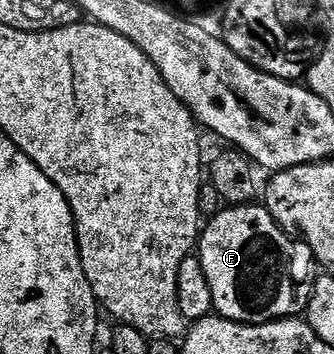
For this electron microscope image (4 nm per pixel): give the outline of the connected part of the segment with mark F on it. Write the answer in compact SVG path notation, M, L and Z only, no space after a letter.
M262 203L222 207L222 210L220 210L219 213L207 223L207 225L205 222L204 228L201 230L198 238L196 256L204 267L204 275L208 275L208 287L212 291L212 303L214 304L213 312L219 317L223 317L229 321L235 321L241 325L267 325L269 321L280 321L293 318L295 316L294 277L290 274L290 241L292 242L291 234L279 227L276 223L276 219L272 219L272 215L266 209L265 204Z

